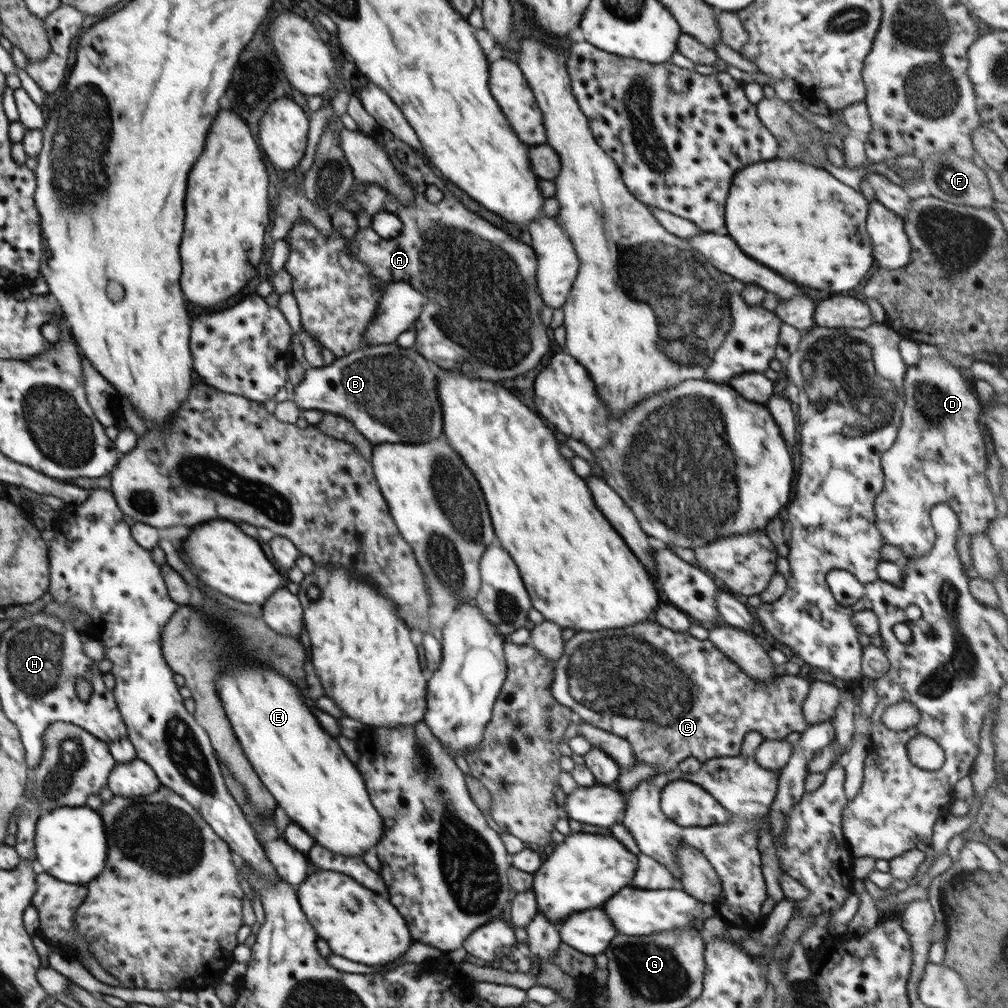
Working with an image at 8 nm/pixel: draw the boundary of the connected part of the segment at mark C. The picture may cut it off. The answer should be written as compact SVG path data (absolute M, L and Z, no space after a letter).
M649 620L644 624L636 624L626 629L602 630L602 632L578 631L571 640L565 643L563 654L555 663L555 677L552 682L551 693L559 704L566 706L572 710L577 719L591 724L592 726L604 729L618 736L628 736L625 738L634 750L635 758L640 763L646 762L657 766L660 773L668 773L678 769L678 764L688 756L697 757L697 759L705 764L713 758L722 758L740 755L740 747L746 736L751 730L759 732L765 740L784 739L791 732L803 733L810 724L806 723L802 711L809 686L812 679L803 675L787 675L774 677L769 681L755 681L748 676L744 670L740 668L732 659L729 659L718 648L713 647L713 643L707 640L697 640L693 638L689 632L674 632L672 630L660 626L656 621Z

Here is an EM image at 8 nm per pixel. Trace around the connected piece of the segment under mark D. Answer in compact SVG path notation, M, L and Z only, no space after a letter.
M921 357L918 365L907 366L903 387L905 406L901 426L894 444L882 455L881 465L885 483L875 500L876 526L888 544L901 548L903 559L924 556L936 540L930 521L930 510L936 504L948 504L956 513L959 528L956 546L962 565L974 566L970 554L971 536L987 534L990 522L999 514L995 505L996 485L991 476L993 463L984 427L980 422L980 401L974 396L970 383L959 370L940 357Z

